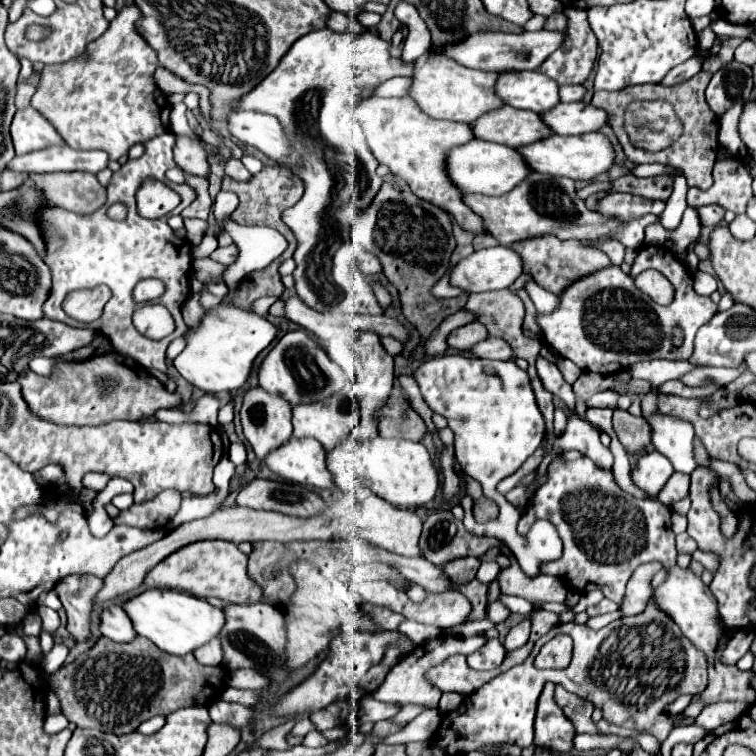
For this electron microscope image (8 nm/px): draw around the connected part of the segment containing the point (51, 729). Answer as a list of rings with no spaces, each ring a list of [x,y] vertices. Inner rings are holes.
[[[55,715],[55,717],[47,717],[45,719],[45,725],[43,725],[43,729],[49,733],[49,735],[53,735],[53,733],[59,733],[59,731],[63,731],[65,727],[67,727],[67,719],[65,719],[65,715]]]

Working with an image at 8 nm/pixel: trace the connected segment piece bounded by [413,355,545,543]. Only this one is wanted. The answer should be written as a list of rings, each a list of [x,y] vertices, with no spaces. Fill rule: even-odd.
[[[441,355],[427,359],[413,373],[425,403],[447,419],[455,433],[455,455],[465,475],[477,479],[483,485],[483,495],[493,499],[499,507],[499,515],[491,521],[479,523],[473,515],[473,499],[461,497],[465,509],[463,525],[469,533],[479,537],[497,537],[505,543],[525,543],[525,537],[517,533],[520,512],[505,497],[495,491],[495,485],[513,475],[529,455],[537,451],[545,437],[545,421],[537,407],[535,393],[529,375],[513,361],[489,361],[463,355]]]

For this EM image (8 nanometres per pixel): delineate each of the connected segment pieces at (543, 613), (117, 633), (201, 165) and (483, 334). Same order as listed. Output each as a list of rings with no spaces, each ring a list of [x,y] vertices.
[[[533,610],[530,617],[532,619],[531,637],[529,637],[531,643],[535,643],[539,637],[543,637],[547,631],[551,631],[559,623],[557,613],[549,613],[546,610]]]
[[[111,605],[101,613],[101,633],[119,643],[129,643],[137,637],[129,615],[119,605]]]
[[[176,135],[175,149],[175,163],[183,169],[189,171],[193,175],[203,175],[207,177],[209,171],[209,147],[203,145],[201,138],[189,138],[188,136]]]
[[[473,321],[473,323],[469,323],[469,325],[463,325],[463,327],[455,329],[455,331],[449,335],[447,343],[449,343],[449,347],[455,347],[455,349],[459,349],[459,351],[469,351],[473,345],[481,343],[481,341],[487,339],[487,337],[489,337],[487,327],[485,327],[483,323],[479,323],[479,321]]]

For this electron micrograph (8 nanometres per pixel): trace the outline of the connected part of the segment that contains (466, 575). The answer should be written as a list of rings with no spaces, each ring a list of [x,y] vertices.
[[[463,557],[463,559],[455,559],[451,563],[445,565],[445,573],[455,581],[455,583],[469,583],[475,579],[477,575],[477,569],[479,569],[481,561],[475,559],[475,557]]]

